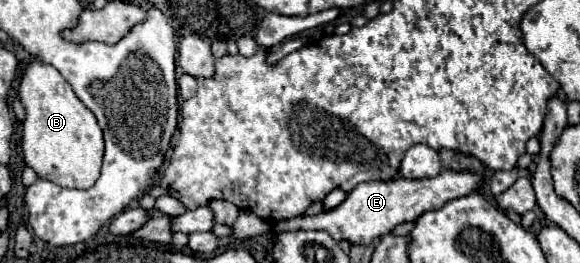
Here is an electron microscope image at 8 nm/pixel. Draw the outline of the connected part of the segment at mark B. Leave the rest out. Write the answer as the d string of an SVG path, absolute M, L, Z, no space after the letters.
M31 62L27 66L21 78L19 96L27 110L21 138L21 150L27 166L31 166L37 176L57 186L91 188L99 178L105 154L103 132L93 112L83 106L59 70L43 62Z

